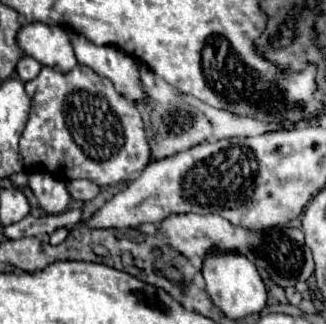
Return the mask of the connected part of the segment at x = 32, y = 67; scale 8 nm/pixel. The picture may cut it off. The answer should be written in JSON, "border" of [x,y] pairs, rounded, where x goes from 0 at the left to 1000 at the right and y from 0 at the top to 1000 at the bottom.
{"border":[[[71,173],[58,185],[58,198],[52,198],[52,228],[58,228],[58,241],[71,253],[101,247],[120,228],[120,216],[126,216],[126,198],[107,179],[95,179],[95,173]]]}

